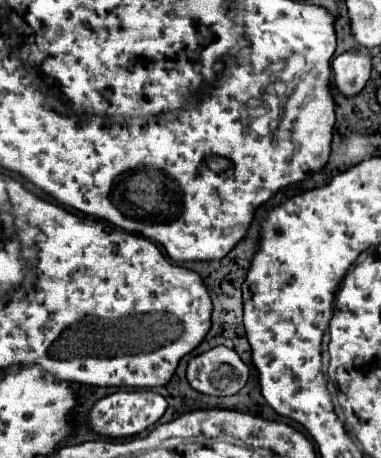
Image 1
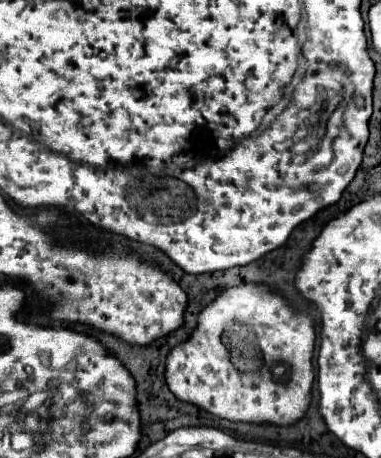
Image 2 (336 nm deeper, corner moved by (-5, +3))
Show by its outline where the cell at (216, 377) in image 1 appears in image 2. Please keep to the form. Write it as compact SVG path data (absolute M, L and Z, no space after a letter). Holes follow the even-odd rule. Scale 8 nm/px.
M238 285L222 291L206 309L202 309L202 313L198 315L198 327L190 335L190 339L170 351L166 359L166 381L170 391L180 401L194 403L212 415L230 421L290 425L302 419L310 405L310 387L314 381L312 373L314 339L316 333L310 315L294 313L280 295L272 293L264 285ZM284 351L290 351L290 369L292 369L290 383L286 385L282 385L272 377L272 365L280 359L286 359Z

